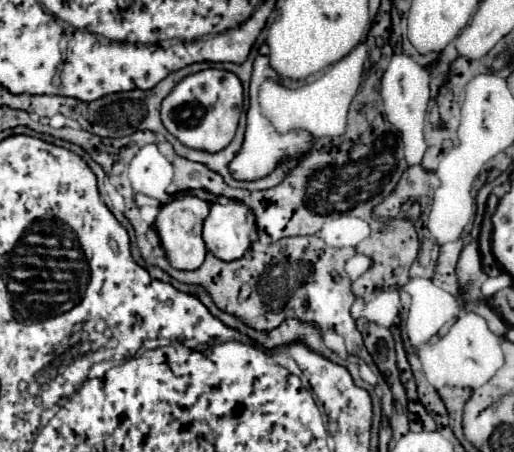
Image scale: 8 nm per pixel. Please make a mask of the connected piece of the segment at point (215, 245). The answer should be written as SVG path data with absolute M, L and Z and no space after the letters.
M234 199L210 203L210 213L204 221L202 239L206 249L222 259L240 259L250 247L250 235L256 229L256 219L252 211Z

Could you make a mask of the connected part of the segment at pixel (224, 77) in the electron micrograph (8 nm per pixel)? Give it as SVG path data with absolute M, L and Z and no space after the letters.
M204 69L188 75L162 101L164 127L186 147L216 153L226 147L238 127L238 117L244 101L240 79L230 71Z

